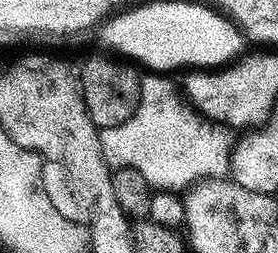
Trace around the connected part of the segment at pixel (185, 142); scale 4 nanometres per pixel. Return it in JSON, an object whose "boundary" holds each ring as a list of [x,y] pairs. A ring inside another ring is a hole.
{"boundary":[[[144,82],[140,86],[140,98],[133,114],[120,122],[120,126],[101,129],[98,137],[106,163],[111,169],[140,170],[140,174],[144,174],[144,178],[150,181],[151,189],[169,190],[178,194],[200,180],[209,180],[211,176],[225,177],[229,173],[232,147],[232,136],[229,134],[231,135],[223,125],[207,120],[190,103],[179,85],[177,88],[174,84]]]}

